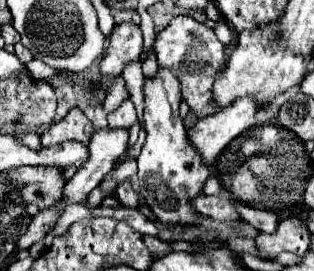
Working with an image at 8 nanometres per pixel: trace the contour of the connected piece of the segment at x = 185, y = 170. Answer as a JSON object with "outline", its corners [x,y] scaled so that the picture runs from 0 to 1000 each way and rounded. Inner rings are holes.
{"outline":[[[503,247],[490,284],[459,292],[459,469],[471,498],[433,587],[439,661],[465,756],[522,823],[618,823],[624,771],[605,756],[605,734],[643,712],[643,683],[669,653],[669,616],[643,609],[624,550],[592,513],[592,476],[567,417],[573,380],[573,306],[541,255]]]}

